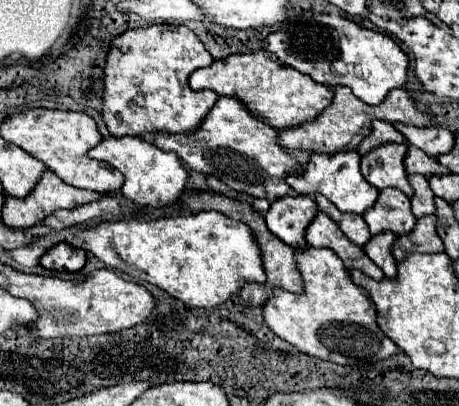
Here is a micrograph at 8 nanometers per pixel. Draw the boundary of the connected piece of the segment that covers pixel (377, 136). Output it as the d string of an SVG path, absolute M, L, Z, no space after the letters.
M373 121L373 133L365 139L365 143L361 143L361 147L357 147L357 153L365 155L367 151L373 151L375 147L385 143L407 143L407 141L391 123Z

